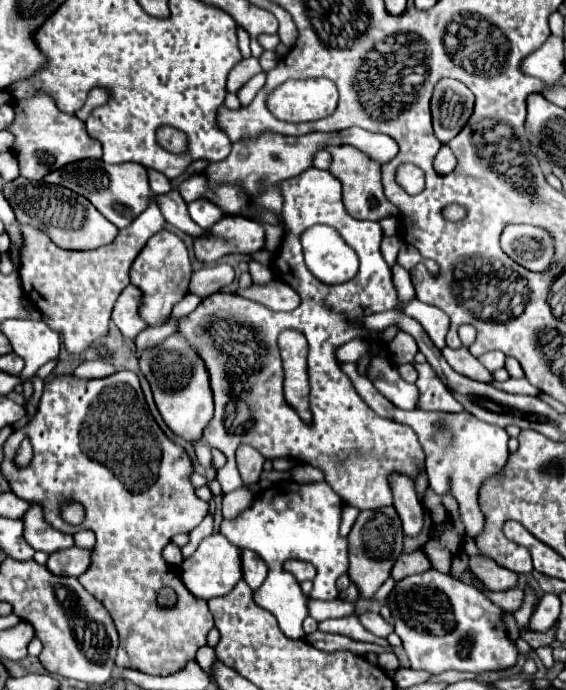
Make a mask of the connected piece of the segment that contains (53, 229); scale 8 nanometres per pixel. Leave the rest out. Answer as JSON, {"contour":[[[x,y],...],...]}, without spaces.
{"contour":[[[17,177],[5,183],[3,195],[13,207],[13,213],[21,225],[31,225],[35,229],[41,229],[61,249],[71,249],[71,251],[97,249],[99,245],[105,245],[117,237],[119,229],[111,221],[107,221],[85,197],[65,187],[35,183],[25,177]]]}

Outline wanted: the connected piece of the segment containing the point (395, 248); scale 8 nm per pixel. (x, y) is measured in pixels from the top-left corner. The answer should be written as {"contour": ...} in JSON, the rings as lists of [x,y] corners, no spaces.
{"contour":[[[383,237],[383,241],[381,241],[381,255],[389,263],[389,267],[395,265],[395,259],[397,259],[397,253],[399,253],[401,245],[403,245],[401,237]]]}

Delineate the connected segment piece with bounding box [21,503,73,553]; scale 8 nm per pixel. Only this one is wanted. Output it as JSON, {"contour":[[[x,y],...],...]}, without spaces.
{"contour":[[[29,503],[29,511],[25,511],[21,521],[25,525],[23,537],[35,551],[53,553],[53,551],[61,551],[61,549],[73,545],[71,535],[65,535],[43,521],[41,503]]]}

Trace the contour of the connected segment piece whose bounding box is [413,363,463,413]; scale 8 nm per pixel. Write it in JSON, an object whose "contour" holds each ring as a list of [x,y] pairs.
{"contour":[[[413,363],[419,379],[417,379],[417,387],[419,387],[419,409],[425,411],[451,411],[457,413],[463,409],[463,405],[453,397],[453,393],[449,391],[447,385],[443,385],[443,381],[437,377],[437,373],[433,373],[433,369],[427,363]]]}

